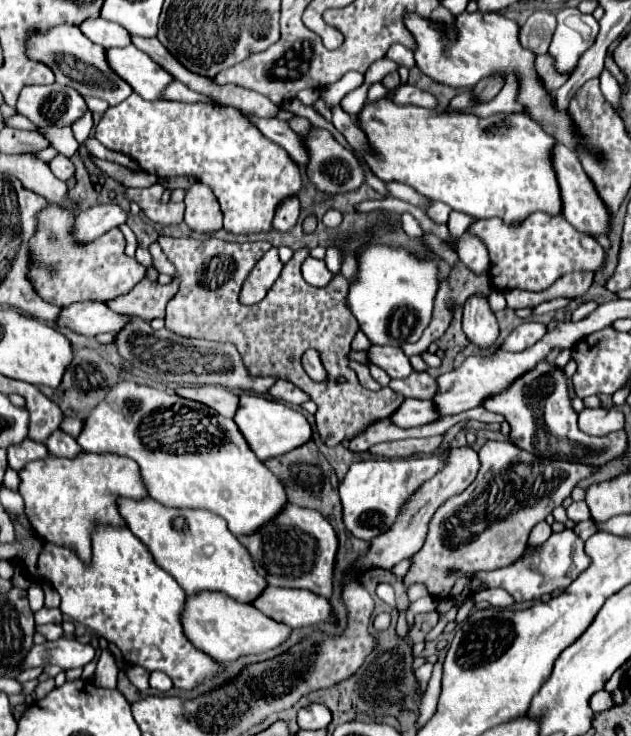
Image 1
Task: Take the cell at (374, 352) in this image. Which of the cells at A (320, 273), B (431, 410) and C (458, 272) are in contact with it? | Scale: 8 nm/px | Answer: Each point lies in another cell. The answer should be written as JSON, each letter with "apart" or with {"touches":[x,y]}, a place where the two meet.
{"A":"apart","B":"apart","C":{"touches":[404,352]}}

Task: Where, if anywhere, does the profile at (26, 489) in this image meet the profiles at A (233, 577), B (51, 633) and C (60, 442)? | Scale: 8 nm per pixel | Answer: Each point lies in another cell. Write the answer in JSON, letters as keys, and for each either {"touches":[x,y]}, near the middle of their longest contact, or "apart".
{"A":{"touches":[129,498]},"B":"apart","C":{"touches":[66,456]}}

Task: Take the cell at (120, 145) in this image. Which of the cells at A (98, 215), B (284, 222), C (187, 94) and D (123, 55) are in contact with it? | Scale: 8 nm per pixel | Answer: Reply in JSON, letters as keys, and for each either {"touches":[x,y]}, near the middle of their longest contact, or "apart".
{"A":"apart","B":{"touches":[276,208]},"C":{"touches":[191,103]},"D":{"touches":[145,99]}}

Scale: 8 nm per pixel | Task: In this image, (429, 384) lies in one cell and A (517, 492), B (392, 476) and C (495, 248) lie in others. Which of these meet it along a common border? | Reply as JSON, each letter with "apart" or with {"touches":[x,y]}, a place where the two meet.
{"A":"apart","B":"apart","C":"apart"}

